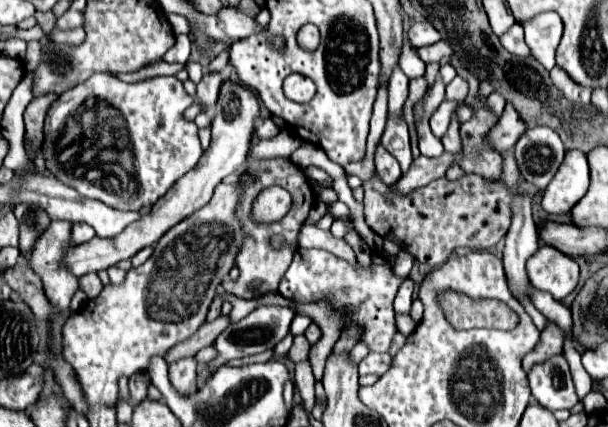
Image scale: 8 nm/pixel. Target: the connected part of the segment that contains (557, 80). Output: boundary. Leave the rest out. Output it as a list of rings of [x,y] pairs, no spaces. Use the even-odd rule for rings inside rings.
[[[554,67],[550,71],[550,79],[552,83],[564,93],[564,97],[572,103],[582,103],[582,105],[588,105],[590,103],[590,89],[588,87],[580,87],[576,85],[564,71],[560,71],[560,67]]]

